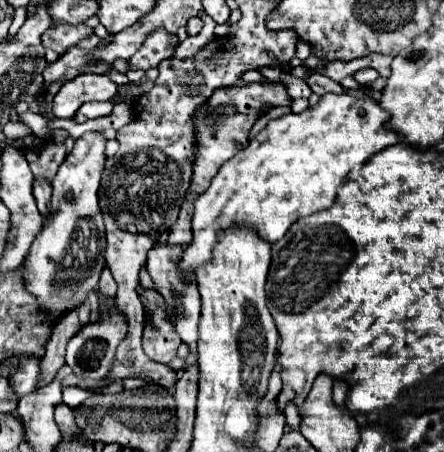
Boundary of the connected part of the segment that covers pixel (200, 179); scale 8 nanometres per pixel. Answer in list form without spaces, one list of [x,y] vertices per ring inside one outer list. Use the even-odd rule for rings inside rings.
[[[251,83],[251,85],[231,85],[231,87],[219,87],[213,91],[213,95],[197,107],[193,115],[193,133],[195,133],[195,159],[193,159],[193,175],[191,175],[191,185],[187,189],[185,201],[181,205],[181,217],[179,221],[171,227],[169,231],[169,243],[179,243],[185,245],[191,239],[191,221],[185,221],[193,213],[193,201],[201,191],[205,191],[211,183],[211,177],[217,173],[217,169],[229,161],[231,157],[237,155],[249,141],[247,133],[251,125],[257,121],[261,107],[263,105],[281,105],[289,107],[291,97],[285,87],[285,83]]]

